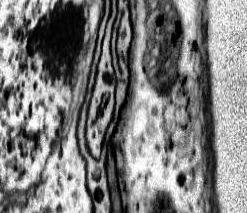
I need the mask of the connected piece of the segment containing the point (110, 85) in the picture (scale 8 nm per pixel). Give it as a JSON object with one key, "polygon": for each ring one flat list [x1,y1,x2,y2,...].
{"polygon":[[103,44,101,60,97,64,95,86,87,110,87,126,85,126,87,148,93,158,99,158,101,154,103,136,113,118,113,106,115,106,115,74,111,66,109,44]]}

